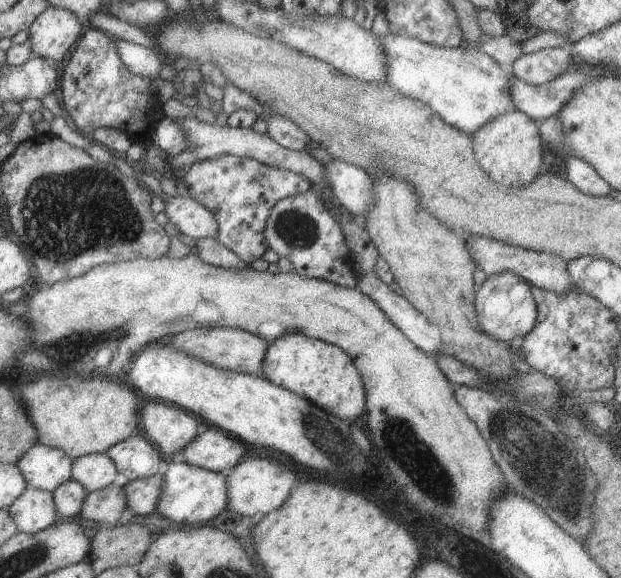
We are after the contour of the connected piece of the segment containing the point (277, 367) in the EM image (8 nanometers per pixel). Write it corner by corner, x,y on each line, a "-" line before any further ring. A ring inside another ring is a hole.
285,333
283,337
277,337
267,347
263,359
263,373
265,379
273,385
305,397
307,401
339,417
341,421
353,423
359,415
365,413
367,395
363,379
353,365
353,359
343,349
329,345
321,339
307,337
305,333

